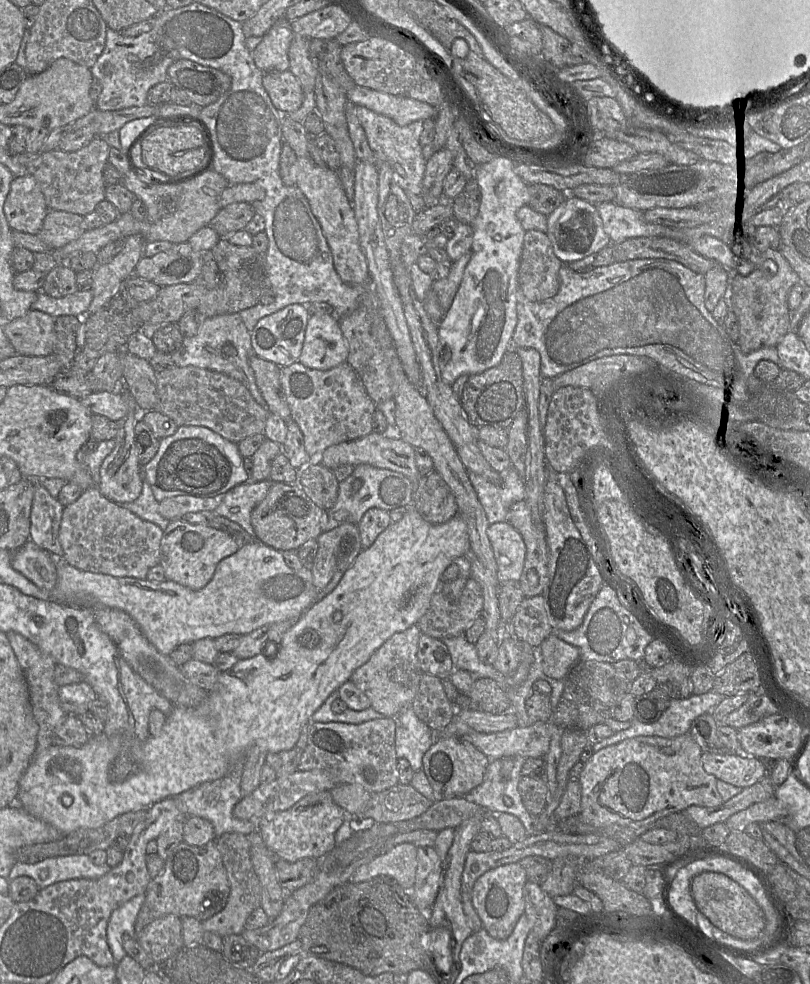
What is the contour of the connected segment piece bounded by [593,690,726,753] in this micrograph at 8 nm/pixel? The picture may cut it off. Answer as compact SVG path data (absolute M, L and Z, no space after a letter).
M711 690L700 695L692 694L688 698L671 699L669 707L656 722L645 724L634 716L628 729L616 732L593 744L593 750L596 753L607 746L638 736L673 738L688 733L693 721L698 716L712 712L725 697L725 695Z

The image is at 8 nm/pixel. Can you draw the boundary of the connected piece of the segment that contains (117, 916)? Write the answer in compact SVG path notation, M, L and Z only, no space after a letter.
M140 894L114 910L107 926L107 942L116 963L120 962L127 954L122 946L122 937L127 934L136 938L135 923L138 913L146 898Z

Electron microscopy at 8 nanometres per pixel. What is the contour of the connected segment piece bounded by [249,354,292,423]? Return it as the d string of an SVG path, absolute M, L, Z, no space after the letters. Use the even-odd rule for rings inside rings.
M251 355L249 364L254 372L257 387L270 414L281 417L286 423L292 420L290 408L281 385L281 367L273 362Z

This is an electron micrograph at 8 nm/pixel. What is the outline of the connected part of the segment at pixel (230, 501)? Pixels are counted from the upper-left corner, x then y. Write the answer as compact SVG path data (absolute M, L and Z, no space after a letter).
M249 480L240 484L224 494L222 502L214 512L237 523L251 537L256 538L251 524L251 513L265 499L272 483L270 480L260 482Z

